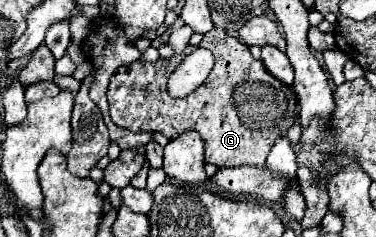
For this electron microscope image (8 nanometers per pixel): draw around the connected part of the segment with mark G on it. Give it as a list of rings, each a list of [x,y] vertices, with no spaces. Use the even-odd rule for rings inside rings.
[[[223,29],[205,33],[199,47],[213,53],[215,67],[203,85],[181,99],[169,95],[167,79],[185,55],[197,47],[189,45],[181,55],[159,59],[157,63],[131,63],[119,67],[111,77],[107,91],[113,123],[131,131],[161,131],[169,139],[175,139],[185,131],[197,131],[205,143],[207,163],[215,163],[217,167],[247,163],[263,169],[269,149],[279,137],[285,137],[289,127],[297,121],[295,109],[299,101],[295,89],[271,77],[263,61],[253,59],[249,47],[227,35]]]

